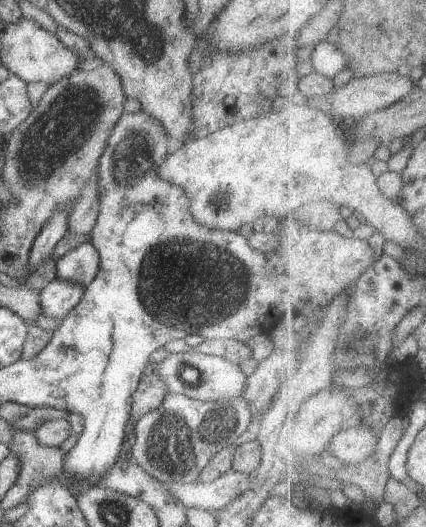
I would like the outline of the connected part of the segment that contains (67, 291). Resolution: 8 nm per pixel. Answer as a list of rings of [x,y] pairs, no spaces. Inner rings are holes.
[[[55,277],[44,289],[40,290],[40,307],[44,316],[61,321],[82,299],[86,286],[76,281],[64,281]]]

